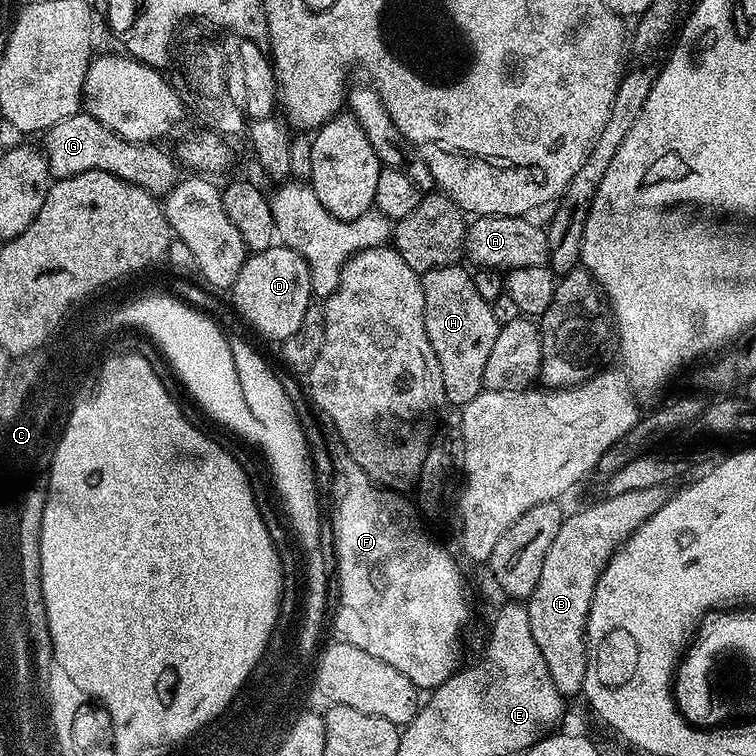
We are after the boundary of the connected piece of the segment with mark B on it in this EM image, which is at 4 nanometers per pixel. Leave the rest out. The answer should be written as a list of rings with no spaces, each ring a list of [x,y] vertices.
[[[650,486],[646,490],[630,490],[629,492],[617,492],[605,495],[605,500],[576,512],[573,516],[565,515],[561,522],[561,528],[554,540],[550,542],[550,548],[542,563],[542,572],[538,577],[538,584],[534,586],[531,596],[526,600],[528,606],[528,621],[530,622],[530,634],[534,634],[534,642],[538,642],[538,650],[542,650],[542,658],[546,658],[546,670],[554,682],[554,686],[565,698],[579,697],[584,690],[586,678],[586,622],[590,614],[590,602],[594,596],[594,586],[602,574],[602,570],[610,561],[616,549],[632,536],[638,526],[642,526],[668,501],[670,492],[664,486]]]

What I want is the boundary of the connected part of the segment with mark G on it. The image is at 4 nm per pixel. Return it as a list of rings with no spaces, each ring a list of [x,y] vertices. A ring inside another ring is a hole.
[[[83,110],[49,128],[43,133],[42,139],[42,151],[48,159],[48,168],[57,180],[82,174],[86,170],[106,170],[128,184],[151,192],[157,198],[167,196],[178,182],[178,164],[171,151],[163,152],[160,149],[163,147],[156,144],[135,144],[124,140]]]

